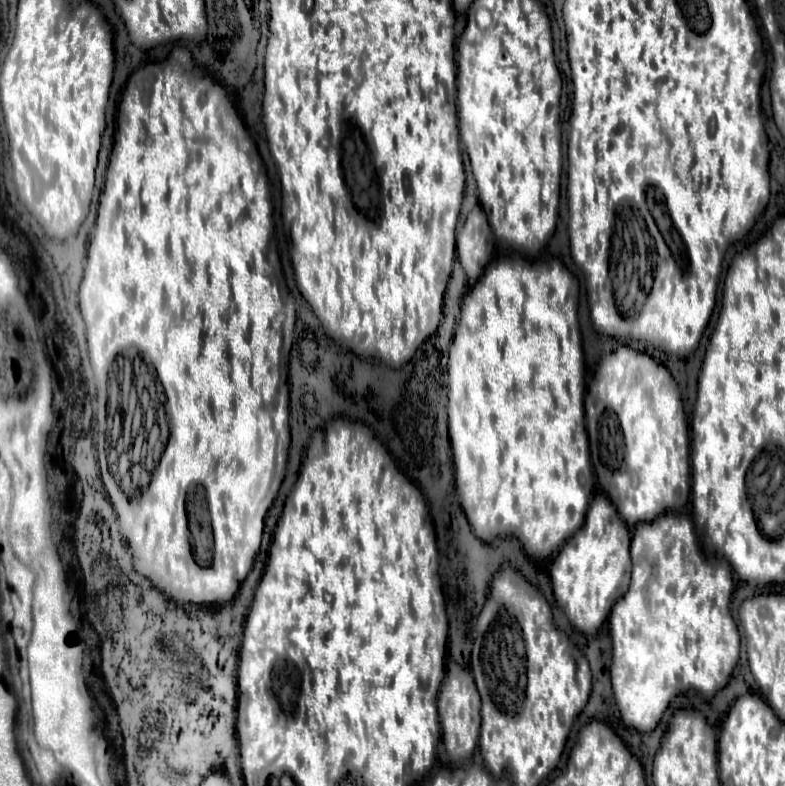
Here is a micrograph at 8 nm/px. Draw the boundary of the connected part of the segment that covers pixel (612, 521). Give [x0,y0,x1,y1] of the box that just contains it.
[549,495,631,635]

